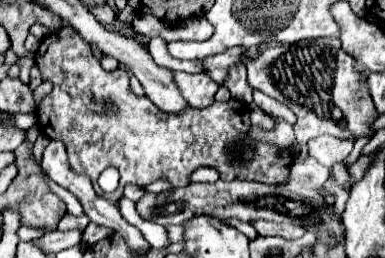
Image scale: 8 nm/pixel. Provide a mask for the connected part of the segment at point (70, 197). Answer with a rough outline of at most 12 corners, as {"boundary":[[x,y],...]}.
{"boundary":[[43,171],[51,191],[59,196],[73,215],[83,214],[79,200],[67,189],[53,182]]}

